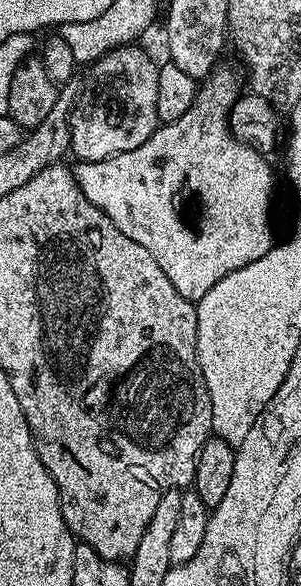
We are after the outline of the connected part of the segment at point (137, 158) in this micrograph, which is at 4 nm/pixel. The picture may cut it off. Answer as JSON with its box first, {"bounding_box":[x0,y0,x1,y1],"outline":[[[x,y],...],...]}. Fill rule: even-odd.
{"bounding_box":[75,67,275,302],"outline":[[[224,67],[204,78],[195,95],[195,103],[177,121],[158,124],[147,143],[139,143],[135,151],[123,151],[106,161],[82,161],[75,176],[81,194],[99,207],[135,243],[143,243],[155,263],[163,267],[163,275],[171,279],[175,291],[188,301],[198,302],[219,279],[263,259],[275,243],[273,225],[269,222],[269,200],[273,197],[273,169],[265,162],[262,150],[238,141],[229,132],[229,112],[237,102],[237,77]]]}

